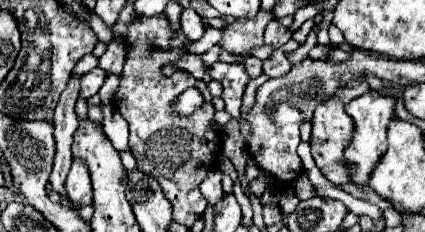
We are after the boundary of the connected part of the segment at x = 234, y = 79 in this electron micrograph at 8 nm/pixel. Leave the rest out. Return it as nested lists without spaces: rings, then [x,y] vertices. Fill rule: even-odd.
[[[215,62],[211,66],[211,78],[219,80],[223,84],[223,100],[225,100],[225,110],[238,120],[241,127],[241,133],[244,139],[251,136],[250,124],[241,117],[241,98],[243,90],[249,82],[249,76],[245,72],[243,64],[227,64],[227,62]]]

